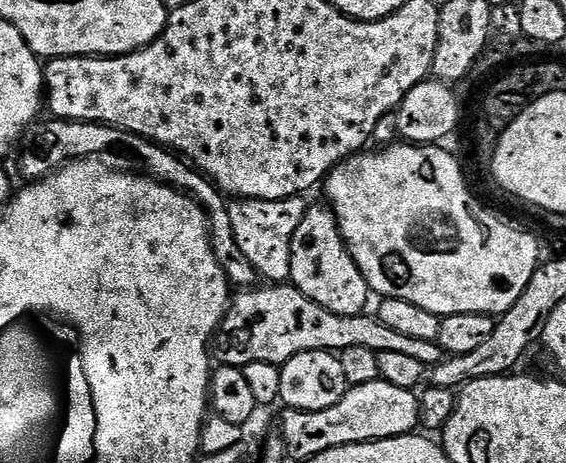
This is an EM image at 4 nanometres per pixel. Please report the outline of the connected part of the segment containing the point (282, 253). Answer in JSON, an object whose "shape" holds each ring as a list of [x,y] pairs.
{"shape":[[[294,196],[280,201],[238,199],[227,208],[236,245],[243,250],[244,257],[248,258],[255,272],[261,278],[266,278],[263,280],[270,283],[284,283],[289,280],[292,236],[303,220],[307,206],[307,200],[303,196]]]}

